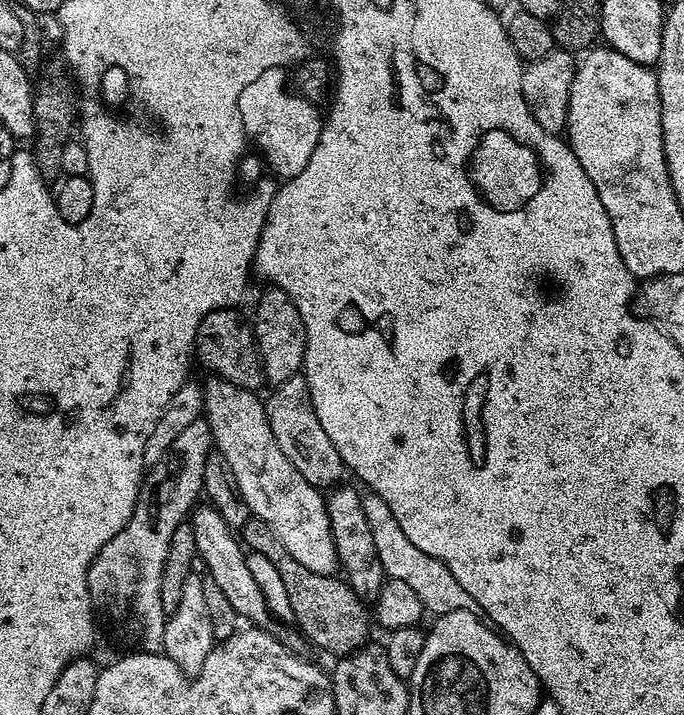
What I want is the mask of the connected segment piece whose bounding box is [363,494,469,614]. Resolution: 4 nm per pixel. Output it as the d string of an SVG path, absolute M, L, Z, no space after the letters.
M371 494L365 495L363 501L366 522L370 522L370 534L374 534L374 546L378 546L378 558L384 567L385 577L406 582L406 586L418 594L429 613L443 614L465 608L469 599L462 586L454 582L450 570L446 570L442 562L430 558L430 554L422 554L422 550L418 550L418 546L414 546L414 542L402 534L402 526L398 526L394 514L390 514L390 506L386 506L382 498Z

